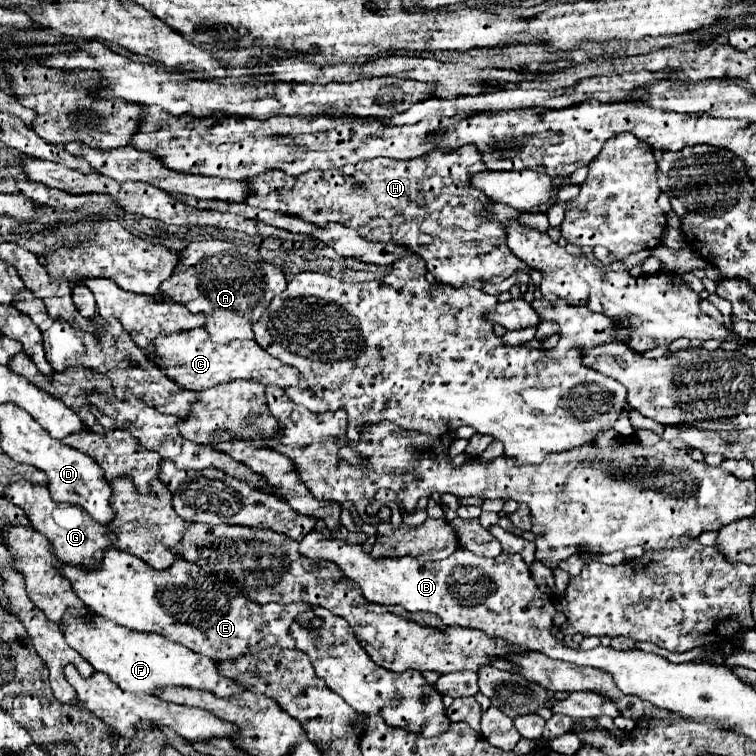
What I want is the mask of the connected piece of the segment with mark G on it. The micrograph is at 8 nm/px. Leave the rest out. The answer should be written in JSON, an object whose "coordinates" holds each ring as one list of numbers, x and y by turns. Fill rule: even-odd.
{"coordinates":[[20,480,6,488,6,498,12,500,16,506,20,506,26,512,32,528,38,530,42,536,46,536,52,542,56,558,64,564,82,566,86,570,98,568,100,560,104,558,102,554,106,552,106,548,112,548,116,542,116,536,112,536,112,532,102,534,102,526,96,524,80,506,58,504,56,500,52,500,46,486,32,486,30,482],[90,554,94,554,94,556,90,556]]}

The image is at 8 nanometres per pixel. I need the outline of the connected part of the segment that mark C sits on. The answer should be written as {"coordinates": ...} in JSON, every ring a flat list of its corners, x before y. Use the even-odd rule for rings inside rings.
{"coordinates":[[204,328,178,332,178,334,162,334,156,340,156,364,182,388,188,390,206,390,216,384,226,384,232,380,256,380,262,384,276,384,280,388,294,386,300,380,300,372,296,368,276,360,272,354,264,352,256,344,256,340,232,340,228,344,214,344,204,332]]}

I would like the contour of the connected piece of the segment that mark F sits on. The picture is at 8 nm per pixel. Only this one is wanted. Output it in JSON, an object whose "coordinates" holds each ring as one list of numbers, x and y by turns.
{"coordinates":[[70,614,64,616,62,632,66,636,66,642,80,656,84,656,96,668,96,672,108,674,110,680,116,682,126,692,154,694,154,690,160,690,160,688,184,686,184,688,206,690,220,698,228,698,228,696,238,696,240,692,246,690,244,684,240,684,238,680,228,680,220,676,220,668,214,660,200,656,182,644,166,640,160,634,134,632,98,614,94,616,96,620,90,620,90,622,86,622,84,618,70,616]]}

